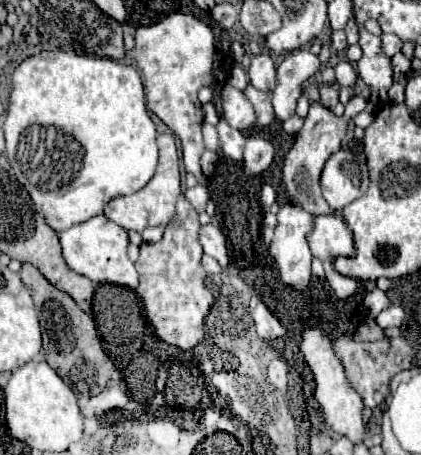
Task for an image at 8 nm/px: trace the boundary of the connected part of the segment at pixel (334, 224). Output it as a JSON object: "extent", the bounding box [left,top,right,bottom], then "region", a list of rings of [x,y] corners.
{"extent":[307,214,353,260],"region":[[[337,214],[315,216],[313,230],[307,236],[309,248],[319,260],[333,260],[337,256],[353,256],[353,234]]]}

